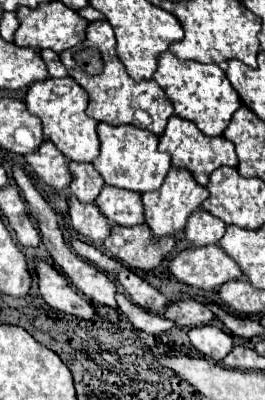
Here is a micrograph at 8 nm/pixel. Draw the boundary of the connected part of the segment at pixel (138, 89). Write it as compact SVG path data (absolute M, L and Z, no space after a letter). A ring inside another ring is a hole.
M105 20L89 22L85 42L77 50L65 50L59 54L61 62L67 68L67 74L89 94L89 106L87 116L105 122L111 126L121 124L133 124L143 126L145 130L161 136L167 120L173 116L173 104L165 96L165 92L153 82L133 82L121 64L121 60L115 54L115 36L113 28ZM137 112L145 112L149 116L149 124L143 124L143 120L137 118Z

